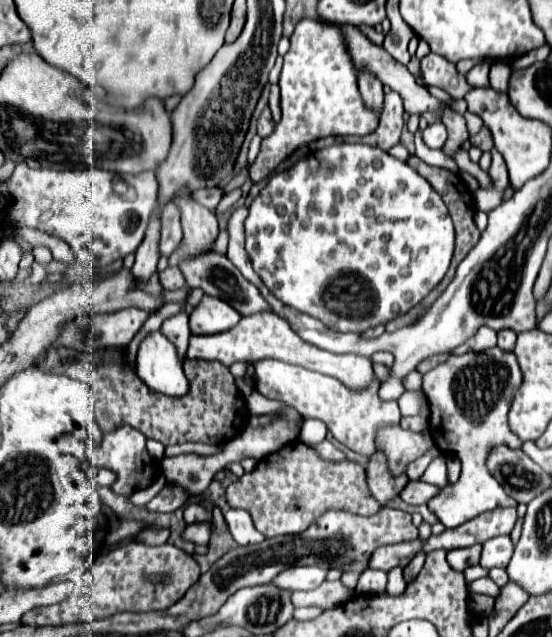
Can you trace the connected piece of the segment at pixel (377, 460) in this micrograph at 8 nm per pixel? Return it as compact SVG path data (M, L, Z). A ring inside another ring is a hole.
M375 452L369 458L365 472L367 472L369 492L381 506L385 506L389 500L399 496L399 492L409 482L407 476L399 476L399 480L391 480L391 476L387 476L387 462L383 460L383 456L379 456L379 452Z

